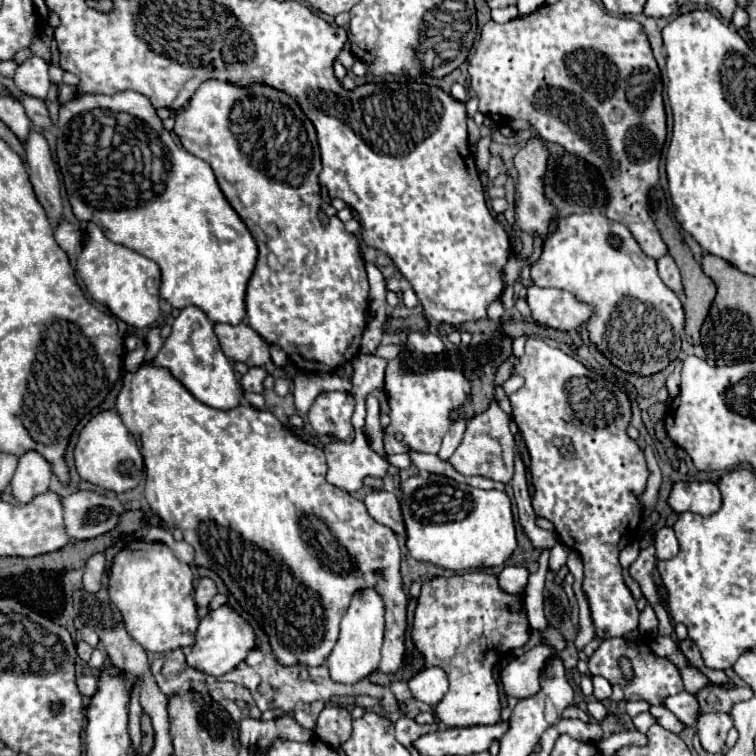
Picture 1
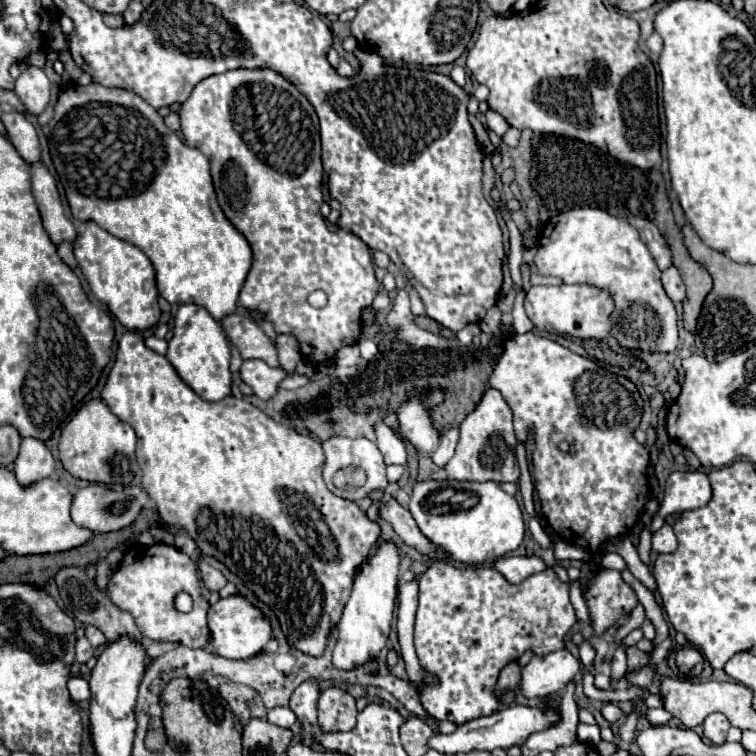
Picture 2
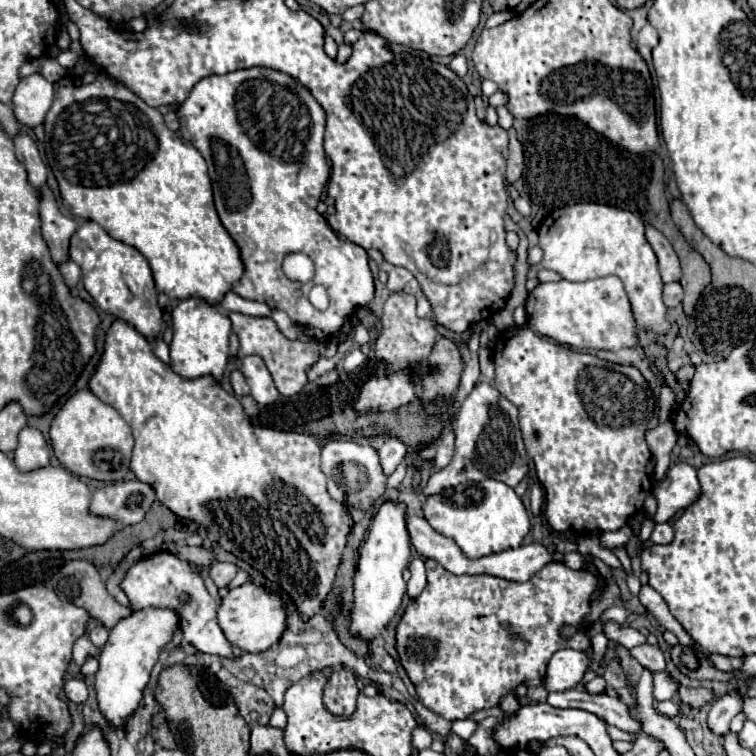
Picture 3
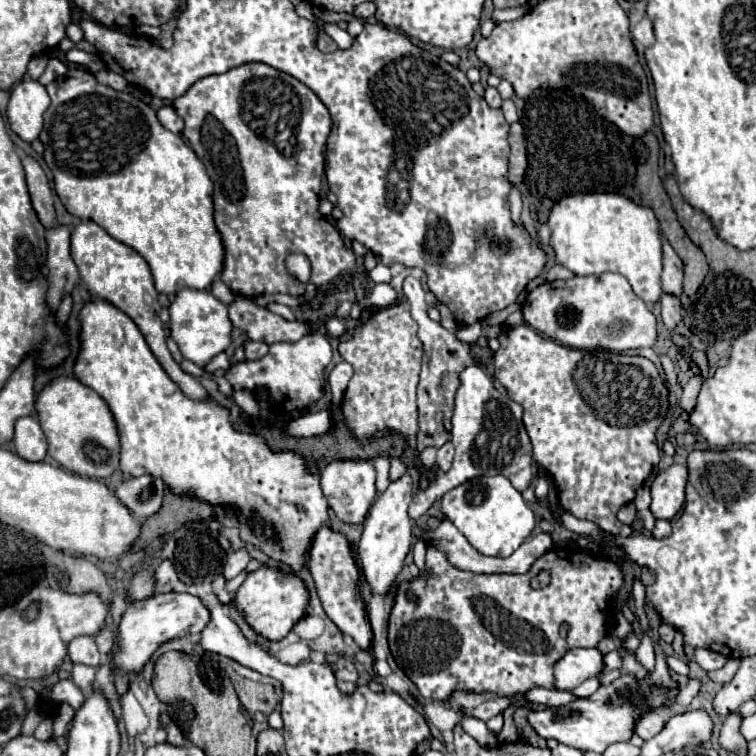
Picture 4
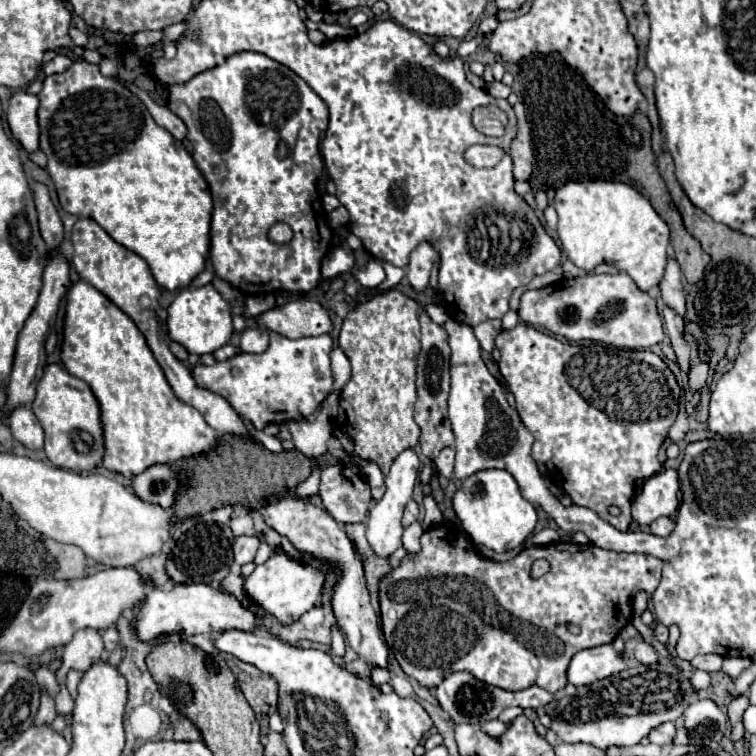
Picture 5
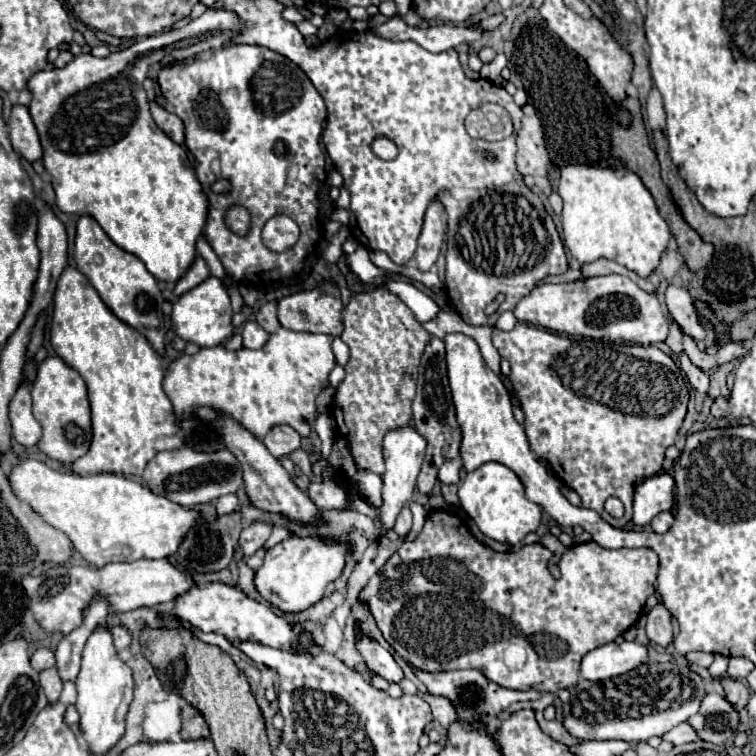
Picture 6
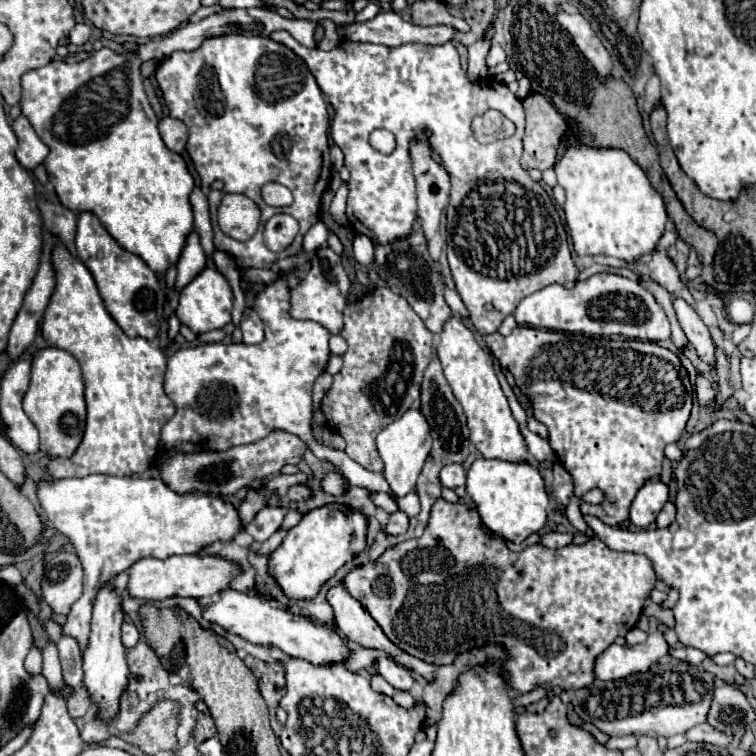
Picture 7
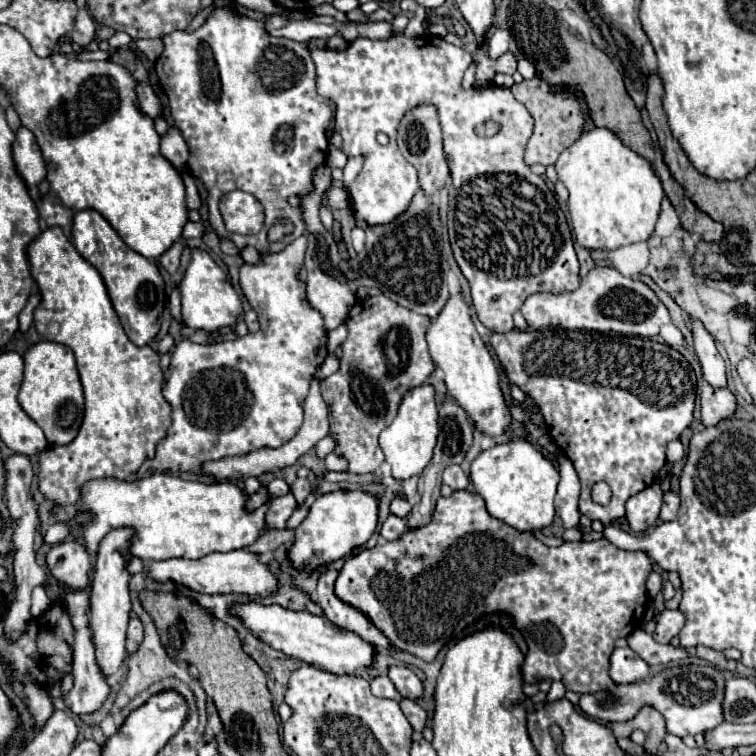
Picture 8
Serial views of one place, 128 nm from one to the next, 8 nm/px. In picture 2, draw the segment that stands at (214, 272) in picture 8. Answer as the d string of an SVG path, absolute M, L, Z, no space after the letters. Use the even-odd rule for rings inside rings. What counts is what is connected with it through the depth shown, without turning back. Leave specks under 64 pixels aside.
M182 304L174 318L174 336L168 342L166 358L178 376L204 400L218 402L230 394L230 342L218 320L198 304Z

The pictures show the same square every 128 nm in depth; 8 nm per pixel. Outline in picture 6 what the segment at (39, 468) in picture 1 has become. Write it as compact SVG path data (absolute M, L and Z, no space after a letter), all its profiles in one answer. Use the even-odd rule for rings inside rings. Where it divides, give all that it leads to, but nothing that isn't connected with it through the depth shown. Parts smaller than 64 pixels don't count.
M20 382L16 394L10 400L10 422L12 422L12 438L30 448L36 446L36 442L42 436L42 428L32 416L32 400L30 400L30 388L26 382Z

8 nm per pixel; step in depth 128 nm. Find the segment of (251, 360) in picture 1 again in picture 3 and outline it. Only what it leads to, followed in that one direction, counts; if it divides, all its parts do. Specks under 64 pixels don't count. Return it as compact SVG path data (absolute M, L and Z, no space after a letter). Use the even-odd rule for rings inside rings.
M230 312L232 320L232 330L240 338L240 356L248 354L258 354L264 358L274 384L282 396L294 396L302 390L306 384L306 370L316 362L312 360L316 356L316 344L314 342L300 342L300 340L290 340L286 338L276 322L272 318L260 318L260 316L246 316L240 312Z

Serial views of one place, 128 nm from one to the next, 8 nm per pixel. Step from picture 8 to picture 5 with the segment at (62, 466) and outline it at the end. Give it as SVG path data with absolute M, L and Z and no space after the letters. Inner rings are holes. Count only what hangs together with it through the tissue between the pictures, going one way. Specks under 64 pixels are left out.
M84 280L74 282L66 292L60 358L70 374L92 388L100 404L106 448L102 456L104 468L118 472L124 478L134 478L156 462L174 464L178 458L214 448L216 432L196 408L186 406L174 396L136 324Z

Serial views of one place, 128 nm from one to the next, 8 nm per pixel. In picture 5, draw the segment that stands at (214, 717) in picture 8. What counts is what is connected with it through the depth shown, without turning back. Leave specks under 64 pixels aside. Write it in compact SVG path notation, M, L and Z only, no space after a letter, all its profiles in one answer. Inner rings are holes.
M172 712L170 720L172 720L172 726L174 726L174 740L186 740L186 742L202 740L196 724L192 724L192 720L188 720L184 714Z

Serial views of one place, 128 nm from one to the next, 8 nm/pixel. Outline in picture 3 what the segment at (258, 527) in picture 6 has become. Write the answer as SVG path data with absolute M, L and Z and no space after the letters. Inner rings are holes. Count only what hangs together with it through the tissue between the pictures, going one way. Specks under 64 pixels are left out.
M214 562L210 568L210 576L218 588L228 586L230 580L236 576L236 572L238 572L238 566L230 564L230 562Z

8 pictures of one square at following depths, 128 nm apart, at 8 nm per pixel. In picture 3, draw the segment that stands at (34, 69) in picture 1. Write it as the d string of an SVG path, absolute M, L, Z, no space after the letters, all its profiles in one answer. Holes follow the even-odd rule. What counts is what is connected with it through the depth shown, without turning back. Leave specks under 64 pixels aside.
M32 74L22 78L12 98L16 120L30 130L40 126L48 108L52 106L52 94L52 84L44 76Z

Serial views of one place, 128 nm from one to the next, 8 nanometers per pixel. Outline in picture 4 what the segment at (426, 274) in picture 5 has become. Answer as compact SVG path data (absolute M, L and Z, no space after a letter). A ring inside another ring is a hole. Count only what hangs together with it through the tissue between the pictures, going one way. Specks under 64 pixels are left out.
M408 276L404 280L404 296L412 306L412 318L418 322L418 338L424 344L422 354L422 372L420 372L420 384L418 384L418 450L424 448L440 448L444 442L450 440L450 418L452 418L452 404L454 394L458 390L458 374L466 366L472 364L472 356L468 352L468 346L464 346L460 340L456 340L454 332L446 330L442 324L436 324L428 316L428 304L426 294L422 290L422 282L414 276Z

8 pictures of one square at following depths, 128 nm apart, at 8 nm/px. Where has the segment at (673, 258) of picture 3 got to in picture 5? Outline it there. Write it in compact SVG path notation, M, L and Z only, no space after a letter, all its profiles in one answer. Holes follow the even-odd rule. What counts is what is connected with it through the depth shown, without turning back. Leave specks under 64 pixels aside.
M668 260L664 278L660 282L660 292L662 292L662 300L676 310L680 316L686 314L686 292L682 286L682 272L676 260Z

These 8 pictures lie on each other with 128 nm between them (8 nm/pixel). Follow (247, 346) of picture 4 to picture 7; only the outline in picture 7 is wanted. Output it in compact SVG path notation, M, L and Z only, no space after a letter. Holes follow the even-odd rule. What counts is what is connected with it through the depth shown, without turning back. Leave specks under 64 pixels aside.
M246 308L242 314L240 322L242 334L244 334L244 344L258 344L264 338L264 324L258 318L258 314L252 308Z

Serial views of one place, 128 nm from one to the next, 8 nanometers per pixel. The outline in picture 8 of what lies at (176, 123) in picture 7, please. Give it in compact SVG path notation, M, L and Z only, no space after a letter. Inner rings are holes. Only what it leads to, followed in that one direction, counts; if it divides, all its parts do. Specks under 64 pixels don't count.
M170 128L166 136L162 136L160 140L160 154L176 168L176 170L184 170L186 162L188 162L188 146L182 138L182 134L176 128Z

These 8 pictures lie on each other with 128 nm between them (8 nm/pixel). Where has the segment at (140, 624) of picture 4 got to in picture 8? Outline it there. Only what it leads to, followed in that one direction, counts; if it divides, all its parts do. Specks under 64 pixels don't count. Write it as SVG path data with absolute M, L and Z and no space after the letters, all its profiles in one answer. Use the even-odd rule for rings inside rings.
M256 602L236 604L232 608L232 614L240 616L244 624L250 628L250 632L260 640L264 640L274 650L280 650L286 656L304 660L314 668L320 668L332 674L354 676L356 670L370 668L374 662L376 650L372 644L368 644L354 632L336 628L336 624L332 624L326 616L316 616L310 612L292 612L282 606L264 606Z

